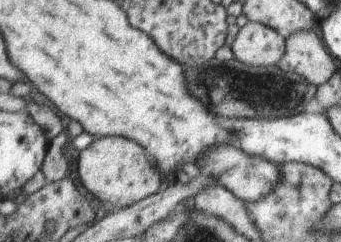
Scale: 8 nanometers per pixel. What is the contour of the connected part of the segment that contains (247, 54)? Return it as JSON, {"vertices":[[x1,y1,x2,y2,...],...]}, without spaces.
{"vertices":[[248,21,240,29,232,51,236,60,254,68,275,66,284,54,284,41,269,26]]}

